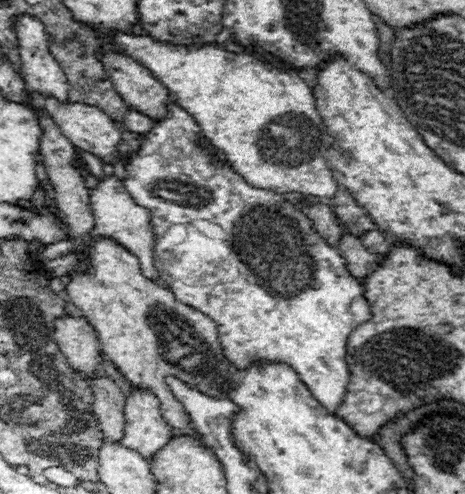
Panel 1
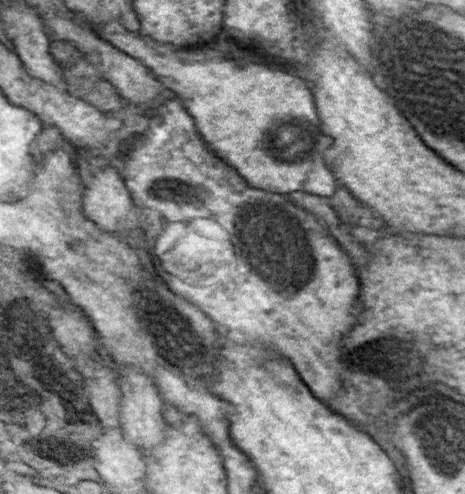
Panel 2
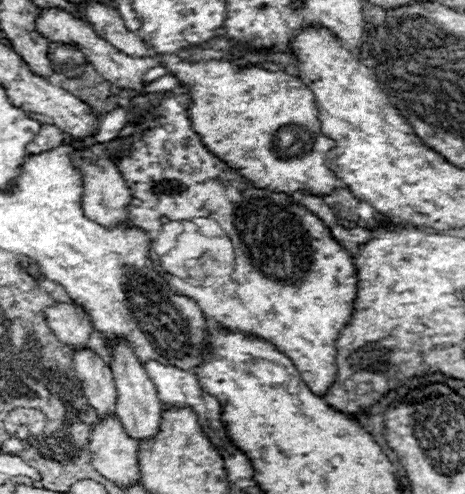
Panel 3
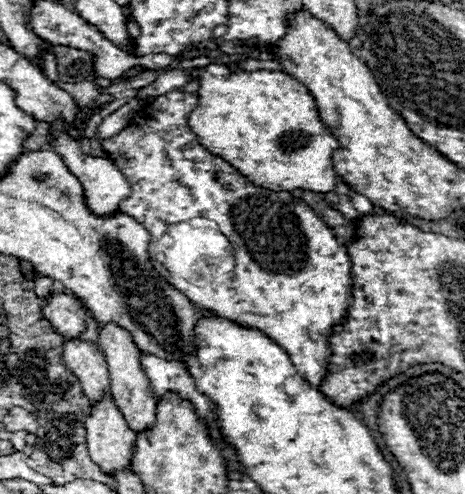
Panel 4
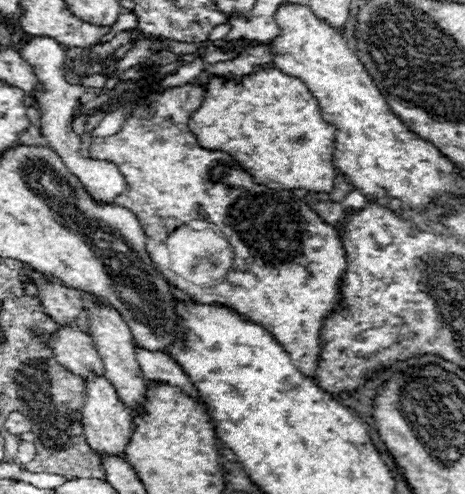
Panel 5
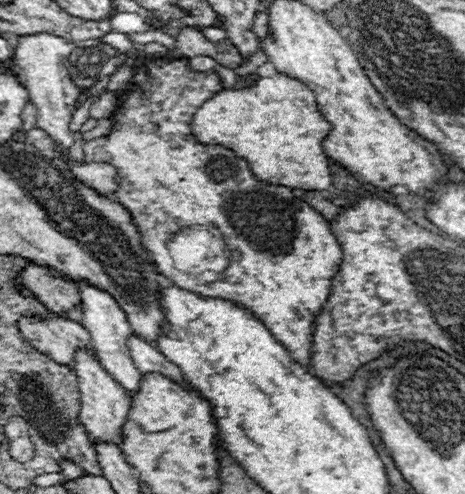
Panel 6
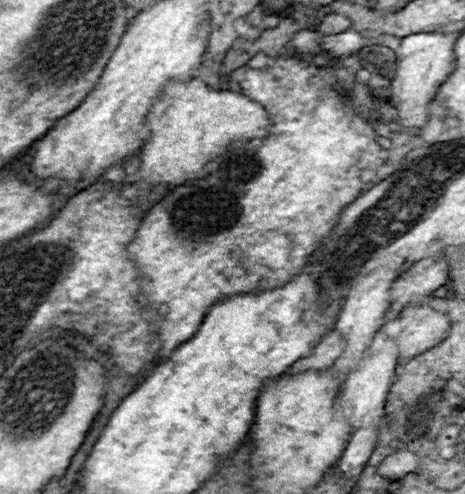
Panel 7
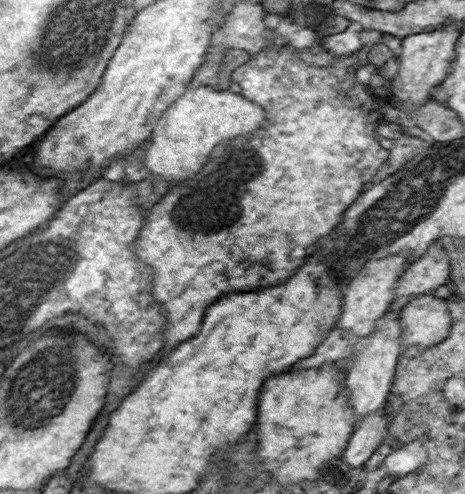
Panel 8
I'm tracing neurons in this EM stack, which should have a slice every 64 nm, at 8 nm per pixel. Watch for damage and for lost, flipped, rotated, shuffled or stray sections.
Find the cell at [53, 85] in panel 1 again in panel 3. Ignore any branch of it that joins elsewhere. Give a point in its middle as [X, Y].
[18, 17]

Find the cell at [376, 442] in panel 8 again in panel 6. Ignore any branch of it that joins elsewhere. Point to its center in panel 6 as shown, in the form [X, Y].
[114, 467]

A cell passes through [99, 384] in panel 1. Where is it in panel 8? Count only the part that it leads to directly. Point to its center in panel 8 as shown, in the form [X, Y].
[423, 321]

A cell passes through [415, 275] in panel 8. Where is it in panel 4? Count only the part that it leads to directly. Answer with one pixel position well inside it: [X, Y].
[66, 312]

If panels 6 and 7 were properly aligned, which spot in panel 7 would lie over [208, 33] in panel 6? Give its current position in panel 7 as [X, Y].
[256, 33]

